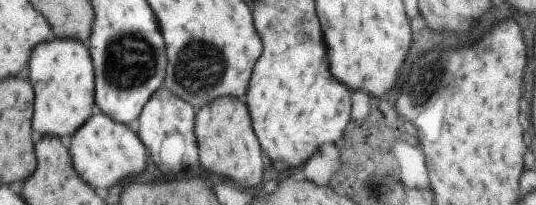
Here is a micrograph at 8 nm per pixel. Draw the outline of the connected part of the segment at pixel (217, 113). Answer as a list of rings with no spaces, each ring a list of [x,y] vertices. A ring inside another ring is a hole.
[[[221,97],[198,112],[195,130],[200,146],[199,162],[207,172],[253,188],[261,182],[265,162],[258,138],[254,133],[247,105],[243,100]]]

